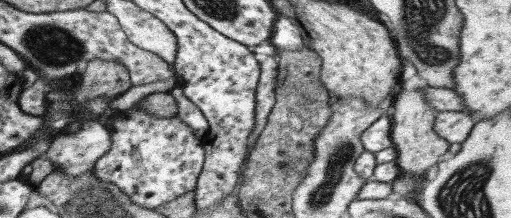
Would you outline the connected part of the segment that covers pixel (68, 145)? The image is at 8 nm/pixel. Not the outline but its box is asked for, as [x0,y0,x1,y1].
[45,120,112,176]

